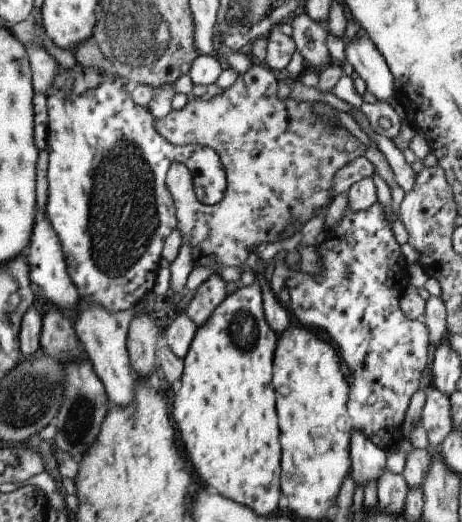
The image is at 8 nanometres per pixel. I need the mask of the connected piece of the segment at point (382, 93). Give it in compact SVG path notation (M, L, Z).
M352 37L345 45L346 58L367 85L366 98L371 101L390 103L397 94L394 79L385 58L371 38Z

